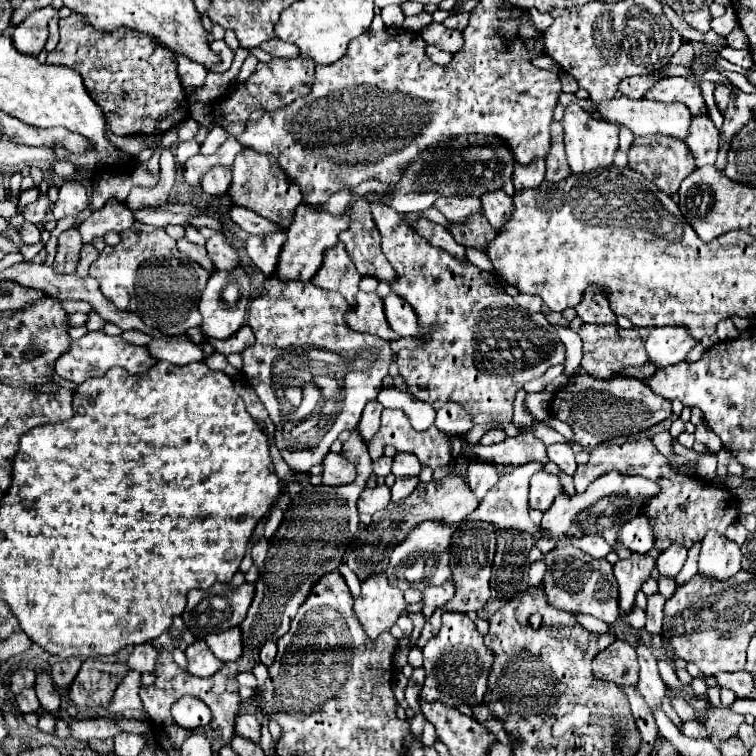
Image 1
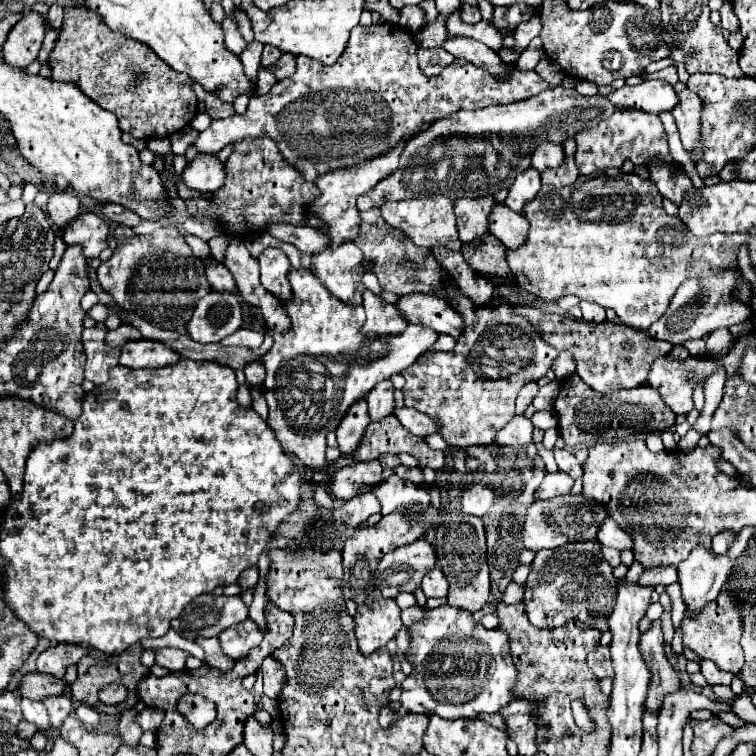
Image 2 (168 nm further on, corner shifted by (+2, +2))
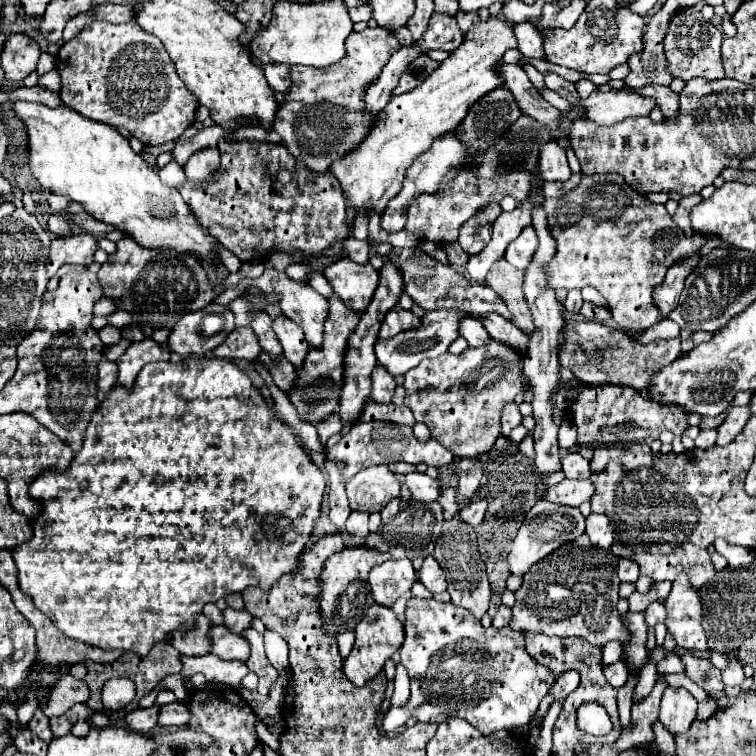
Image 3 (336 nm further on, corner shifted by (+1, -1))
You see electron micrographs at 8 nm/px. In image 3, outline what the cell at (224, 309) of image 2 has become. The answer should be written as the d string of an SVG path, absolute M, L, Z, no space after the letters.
M188 313L172 327L168 347L180 357L202 357L218 347L226 339L226 335L228 331L220 331L218 335L204 337L200 333L200 315Z

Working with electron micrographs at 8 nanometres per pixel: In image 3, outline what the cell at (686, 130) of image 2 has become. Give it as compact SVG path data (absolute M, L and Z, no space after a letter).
M646 85L642 89L634 89L640 91L646 97L654 97L658 101L658 107L662 109L666 119L676 119L678 117L678 93L674 93L670 87L662 87L662 85Z

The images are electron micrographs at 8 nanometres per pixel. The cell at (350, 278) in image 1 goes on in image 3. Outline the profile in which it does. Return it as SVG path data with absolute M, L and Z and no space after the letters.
M350 259L328 265L324 277L332 285L334 293L338 293L354 311L366 309L378 285L378 271L370 263L354 263Z

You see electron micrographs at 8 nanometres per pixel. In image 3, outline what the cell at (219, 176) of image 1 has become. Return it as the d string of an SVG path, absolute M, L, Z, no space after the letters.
M202 149L194 153L184 165L186 179L192 183L204 183L212 179L214 171L220 167L220 151L218 149Z

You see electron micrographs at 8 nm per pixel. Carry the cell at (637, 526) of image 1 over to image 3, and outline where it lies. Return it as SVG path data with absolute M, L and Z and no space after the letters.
M590 513L586 517L586 535L596 547L602 547L602 549L610 549L614 543L614 529L608 523L606 515Z

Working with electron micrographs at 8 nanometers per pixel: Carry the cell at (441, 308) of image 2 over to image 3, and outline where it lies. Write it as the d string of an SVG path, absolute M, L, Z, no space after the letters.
M462 317L458 331L460 331L460 337L468 341L470 347L486 345L486 341L490 341L490 335L486 333L484 325L476 317Z

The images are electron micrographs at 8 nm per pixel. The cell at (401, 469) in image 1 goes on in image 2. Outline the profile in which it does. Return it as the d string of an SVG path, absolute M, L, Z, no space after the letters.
M399 466L399 468L395 468L395 474L399 474L403 480L407 480L411 484L427 484L421 468L405 468L405 466Z

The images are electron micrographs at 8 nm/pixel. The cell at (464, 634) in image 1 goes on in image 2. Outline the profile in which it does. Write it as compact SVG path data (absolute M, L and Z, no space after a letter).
M455 606L423 608L423 618L409 630L407 658L413 672L401 684L401 706L413 714L435 714L437 706L457 706L457 718L495 714L513 702L517 666L509 650L509 636L495 628L487 630L467 610Z

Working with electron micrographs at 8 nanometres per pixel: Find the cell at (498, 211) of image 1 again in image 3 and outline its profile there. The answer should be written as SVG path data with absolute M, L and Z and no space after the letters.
M528 225L522 229L522 233L518 235L518 239L514 239L504 253L504 259L514 265L516 269L526 269L528 263L532 261L532 255L538 247L538 237L534 233L534 227Z

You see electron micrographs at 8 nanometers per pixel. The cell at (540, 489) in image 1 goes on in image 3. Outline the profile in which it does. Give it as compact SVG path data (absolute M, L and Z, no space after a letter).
M564 479L558 485L548 487L544 499L558 503L558 505L570 505L570 507L578 507L580 503L588 501L594 495L594 485L584 479Z

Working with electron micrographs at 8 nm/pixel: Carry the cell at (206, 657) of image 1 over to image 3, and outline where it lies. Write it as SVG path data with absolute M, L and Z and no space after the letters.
M216 625L210 627L210 641L212 647L210 651L214 655L218 655L224 661L246 661L246 657L250 655L250 647L246 645L246 641L242 641L240 635L230 633L226 627Z

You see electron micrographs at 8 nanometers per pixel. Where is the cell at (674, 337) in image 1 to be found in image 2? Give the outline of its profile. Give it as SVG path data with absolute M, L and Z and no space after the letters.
M733 272L719 274L717 278L705 278L705 282L697 282L697 278L691 278L689 282L683 282L673 296L669 310L659 318L651 328L649 334L659 340L667 340L673 344L681 344L689 338L703 338L705 334L711 334L717 328L729 328L733 324L741 324L747 318L751 318L753 310L747 302L741 302L733 296L737 276Z

